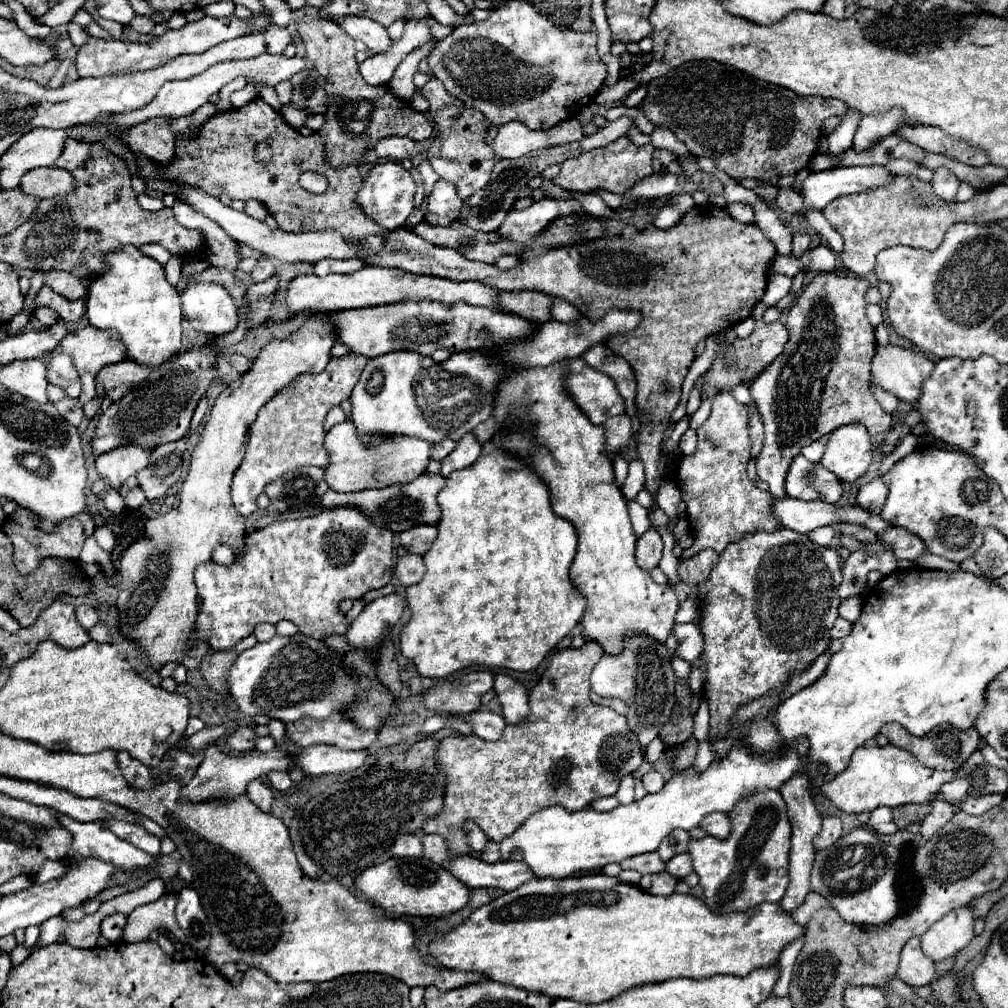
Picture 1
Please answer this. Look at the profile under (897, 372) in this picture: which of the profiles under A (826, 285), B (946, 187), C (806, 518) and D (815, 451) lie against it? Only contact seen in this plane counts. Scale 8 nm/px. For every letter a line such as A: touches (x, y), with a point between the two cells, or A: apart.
A: touches (871, 361)
B: apart
C: apart
D: apart

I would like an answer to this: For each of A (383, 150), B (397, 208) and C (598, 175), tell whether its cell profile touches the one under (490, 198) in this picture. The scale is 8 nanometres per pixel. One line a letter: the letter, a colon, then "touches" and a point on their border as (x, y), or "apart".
A: apart
B: apart
C: touches (593, 148)

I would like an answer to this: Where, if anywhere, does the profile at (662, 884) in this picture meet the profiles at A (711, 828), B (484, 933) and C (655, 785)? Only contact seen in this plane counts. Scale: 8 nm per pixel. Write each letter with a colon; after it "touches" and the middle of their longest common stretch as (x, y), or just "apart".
A: apart
B: touches (654, 894)
C: apart

